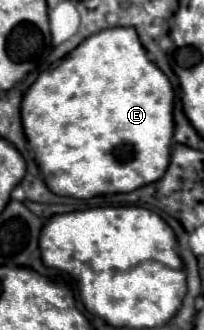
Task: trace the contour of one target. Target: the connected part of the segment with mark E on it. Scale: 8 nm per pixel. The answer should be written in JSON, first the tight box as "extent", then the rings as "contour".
{"extent":[22,28,174,198],"contour":[[[106,28],[102,32],[92,34],[90,38],[86,38],[78,48],[74,48],[68,56],[62,58],[62,62],[56,68],[50,68],[46,72],[42,72],[38,76],[38,80],[30,86],[30,90],[24,96],[22,102],[22,124],[24,124],[24,132],[28,138],[30,148],[34,150],[38,168],[42,172],[44,182],[48,184],[48,188],[58,194],[58,196],[72,196],[72,198],[94,198],[100,194],[118,194],[118,192],[132,192],[140,186],[158,182],[168,164],[170,164],[170,144],[172,144],[172,134],[174,134],[174,120],[172,120],[172,102],[174,102],[174,92],[172,86],[168,82],[168,78],[164,76],[164,72],[148,60],[148,54],[144,50],[144,46],[138,40],[138,34],[134,28]]]}

